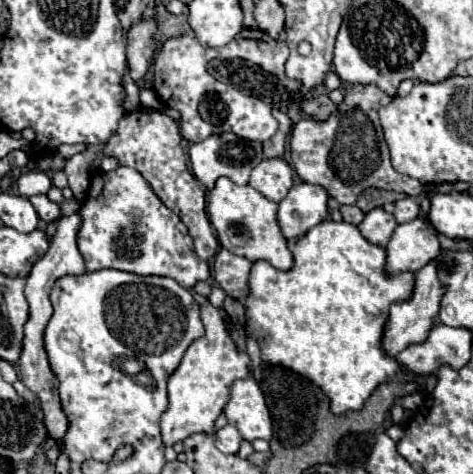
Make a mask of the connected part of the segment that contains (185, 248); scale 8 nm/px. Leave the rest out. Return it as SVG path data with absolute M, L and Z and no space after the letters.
M117 167L111 173L95 173L91 179L91 187L87 193L87 199L81 207L81 229L77 233L77 245L85 259L87 271L99 271L99 269L119 269L135 275L159 275L159 277L171 277L181 287L191 289L197 281L209 279L209 265L207 261L201 261L195 253L193 239L187 231L187 227L181 223L181 219L169 211L159 197L149 189L147 181L129 167Z

